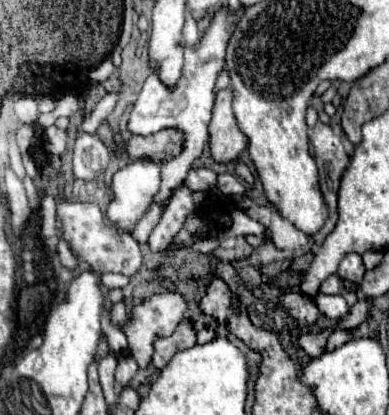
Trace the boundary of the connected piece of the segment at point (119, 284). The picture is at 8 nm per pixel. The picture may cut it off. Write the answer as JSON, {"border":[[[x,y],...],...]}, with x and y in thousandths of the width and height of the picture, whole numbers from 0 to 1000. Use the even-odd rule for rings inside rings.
{"border":[[[265,660],[260,675],[275,694],[321,694],[321,684],[332,684],[337,670],[316,665],[316,660]]]}

